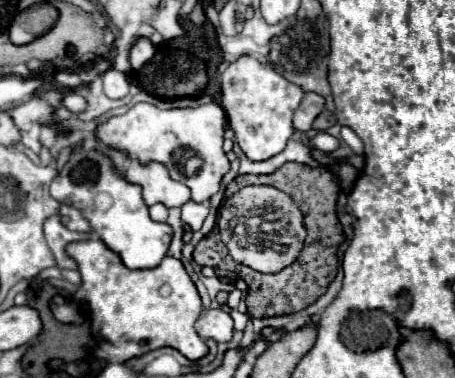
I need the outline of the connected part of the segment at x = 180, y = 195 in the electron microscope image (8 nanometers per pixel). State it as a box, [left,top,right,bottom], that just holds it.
[124,159,190,207]

